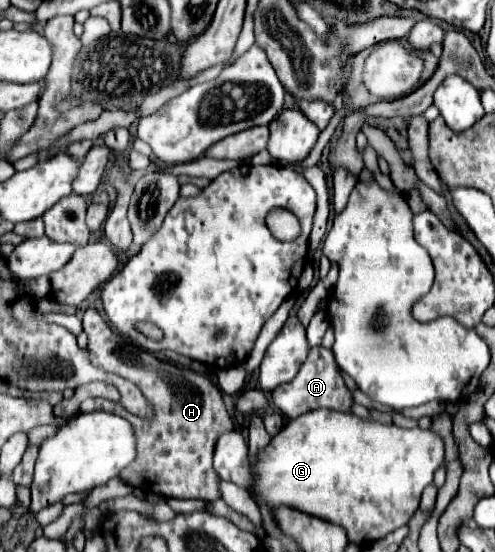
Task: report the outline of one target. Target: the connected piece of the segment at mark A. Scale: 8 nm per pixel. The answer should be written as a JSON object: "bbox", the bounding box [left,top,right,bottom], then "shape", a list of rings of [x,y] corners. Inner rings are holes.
{"bbox":[273,348,353,418],"shape":[[[311,348],[309,356],[303,362],[303,366],[299,368],[297,376],[291,382],[281,384],[279,388],[273,390],[273,404],[287,418],[297,418],[315,408],[331,408],[331,410],[341,410],[341,412],[351,414],[353,396],[341,378],[339,366],[333,360],[333,352],[327,348]]]}

